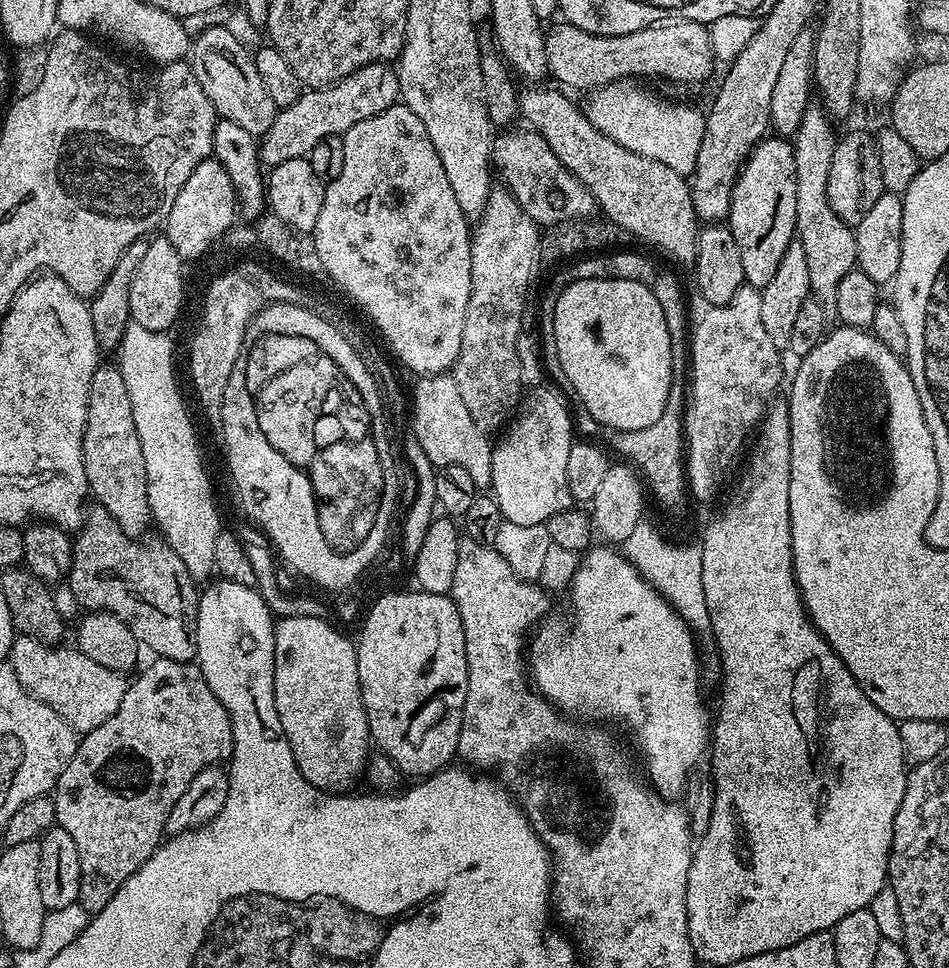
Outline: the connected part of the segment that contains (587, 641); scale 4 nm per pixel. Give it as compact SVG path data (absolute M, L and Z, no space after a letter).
M615 547L596 548L583 553L579 561L576 573L570 585L572 592L572 630L562 633L558 632L546 637L537 652L533 662L530 662L530 678L538 692L549 703L555 704L557 709L568 712L601 712L610 720L617 720L620 724L632 728L636 735L636 744L640 747L640 752L644 755L644 764L648 767L647 779L655 791L661 793L666 798L676 798L685 791L685 784L692 768L701 763L700 755L705 755L710 744L710 712L704 709L704 700L700 697L700 672L696 669L696 640L688 623L673 610L672 605L641 576L630 561L628 561Z

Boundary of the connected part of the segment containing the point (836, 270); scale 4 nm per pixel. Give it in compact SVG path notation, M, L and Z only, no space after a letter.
M809 106L802 114L802 122L794 129L794 166L796 167L796 236L806 252L810 270L811 295L829 312L835 313L838 282L856 268L856 233L830 206L826 182L830 178L830 162L838 132L832 129L833 121L820 106Z

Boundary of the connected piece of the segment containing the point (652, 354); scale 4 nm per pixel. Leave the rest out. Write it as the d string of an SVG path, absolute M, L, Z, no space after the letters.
M583 280L574 282L562 290L562 294L551 305L552 307L552 344L556 347L556 360L560 363L560 372L572 383L576 391L575 399L600 424L601 429L621 432L622 430L646 430L653 422L658 422L662 410L666 410L666 398L670 398L672 385L672 343L670 330L666 326L666 314L662 306L658 306L658 298L647 284L639 284L633 280Z

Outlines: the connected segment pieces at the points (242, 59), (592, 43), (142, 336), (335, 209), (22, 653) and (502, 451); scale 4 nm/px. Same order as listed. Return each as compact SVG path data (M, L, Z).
M218 23L199 32L191 41L190 63L194 78L198 78L202 90L206 90L206 98L210 98L219 119L238 122L238 126L250 130L252 136L261 138L274 124L278 109L274 98L266 94L253 53L244 47L239 35L235 36L224 27L223 23Z
M693 20L665 21L633 34L612 36L590 34L573 24L559 23L547 29L544 41L551 79L565 89L599 90L606 84L628 77L640 78L636 76L642 74L676 82L700 82L709 76L714 65L708 28Z
M129 323L118 349L118 367L122 378L126 378L126 394L130 394L134 426L138 430L138 442L142 442L142 458L146 458L148 497L155 527L160 527L159 535L164 543L172 547L174 554L182 558L186 570L190 570L192 579L204 582L209 579L208 575L213 575L216 566L214 541L222 531L222 524L220 512L216 509L216 496L212 493L212 480L208 477L208 468L204 465L203 454L200 453L200 440L196 437L192 416L184 405L184 396L180 393L179 382L176 381L176 360L172 357L170 337L168 332L146 330L146 326Z
M397 102L389 106L384 113L378 114L376 117L366 118L365 121L358 122L357 125L351 126L342 135L345 144L345 157L343 159L343 165L341 173L338 174L333 180L327 181L324 189L324 201L322 202L322 210L318 214L318 222L316 223L316 231L311 233L314 246L318 246L318 258L322 258L322 266L324 267L323 275L329 276L362 311L365 312L367 319L379 328L384 328L386 336L392 340L392 344L398 348L398 352L402 354L402 358L412 364L414 368L420 368L420 370L438 370L443 368L445 371L449 371L456 363L458 350L461 349L462 332L466 326L466 314L468 313L468 307L470 306L470 292L472 290L472 234L470 231L469 217L464 215L464 211L458 206L458 198L454 198L454 189L450 187L450 182L446 178L446 170L442 170L442 158L438 158L438 150L434 150L434 142L430 142L430 134L426 134L426 126L422 126L421 120L418 118L418 114L414 114L414 110L407 108L404 103Z
M17 635L8 651L8 660L14 674L18 674L18 682L22 682L29 694L46 702L46 706L59 714L76 733L83 734L94 730L94 726L102 726L102 722L122 706L129 681L119 672L98 666L98 662L86 658L86 654L74 646L64 647Z
M536 388L532 393L530 392L527 393L522 407L515 413L510 427L503 433L504 441L501 444L497 443L492 449L490 492L502 510L528 508L529 514L532 515L529 517L546 522L554 514L565 512L574 504L572 496L568 493L566 478L566 462L570 462L570 450L574 443L574 425L569 405L567 403L564 405L563 398L554 389Z

